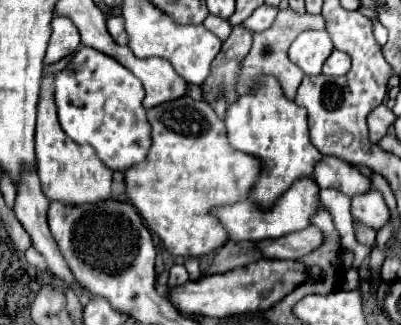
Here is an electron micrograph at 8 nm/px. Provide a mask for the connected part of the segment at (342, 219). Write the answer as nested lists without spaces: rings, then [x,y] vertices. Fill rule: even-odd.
[[[325,188],[325,190],[319,192],[319,196],[321,196],[325,208],[329,208],[329,212],[333,214],[333,222],[335,222],[335,228],[339,230],[339,234],[341,234],[343,248],[354,253],[354,262],[351,268],[358,271],[363,260],[370,255],[372,249],[355,240],[351,200],[335,188]]]

